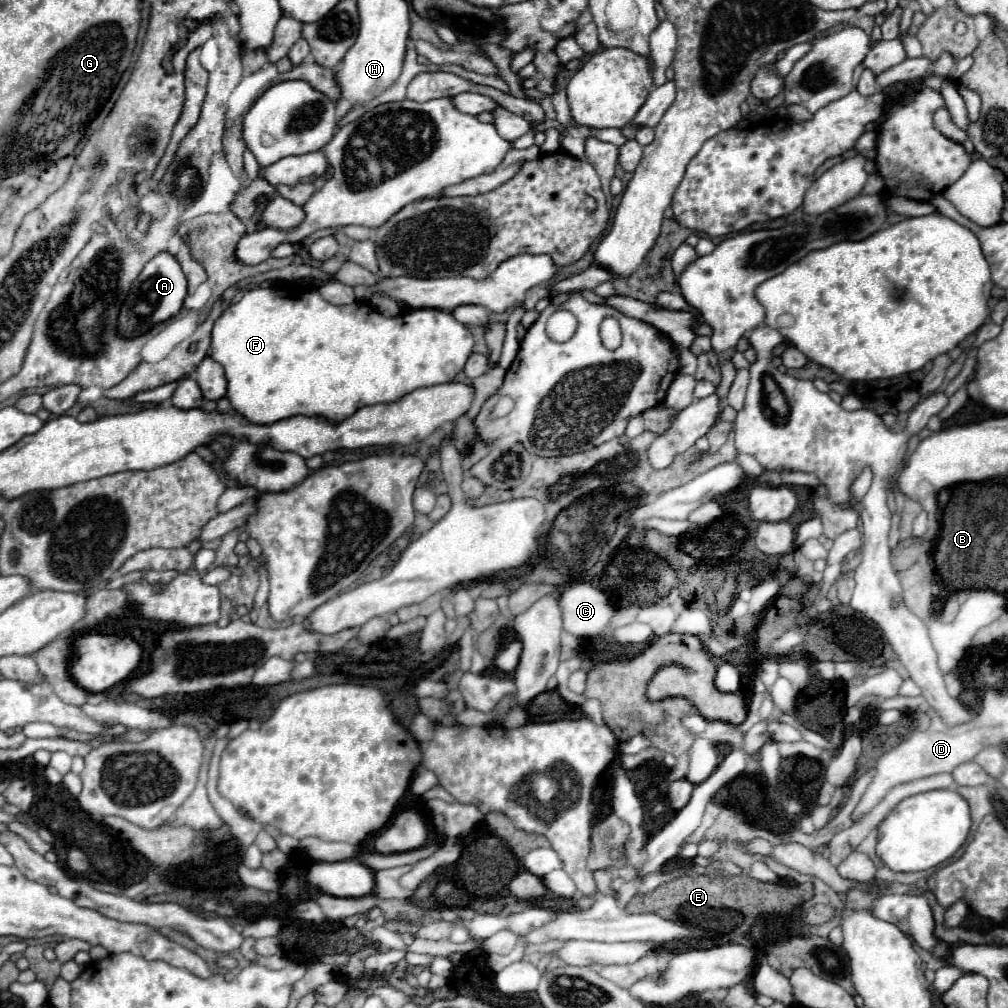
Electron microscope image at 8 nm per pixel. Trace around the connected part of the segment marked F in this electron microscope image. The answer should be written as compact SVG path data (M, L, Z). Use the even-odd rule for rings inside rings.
M257 287L229 305L215 321L211 349L211 357L225 369L231 407L253 423L273 423L273 419L285 419L285 415L297 415L297 411L345 419L365 403L391 403L419 387L451 383L473 351L473 335L449 311L413 309L397 317L385 317L369 303L333 305L321 299L317 291L283 297L281 291Z

